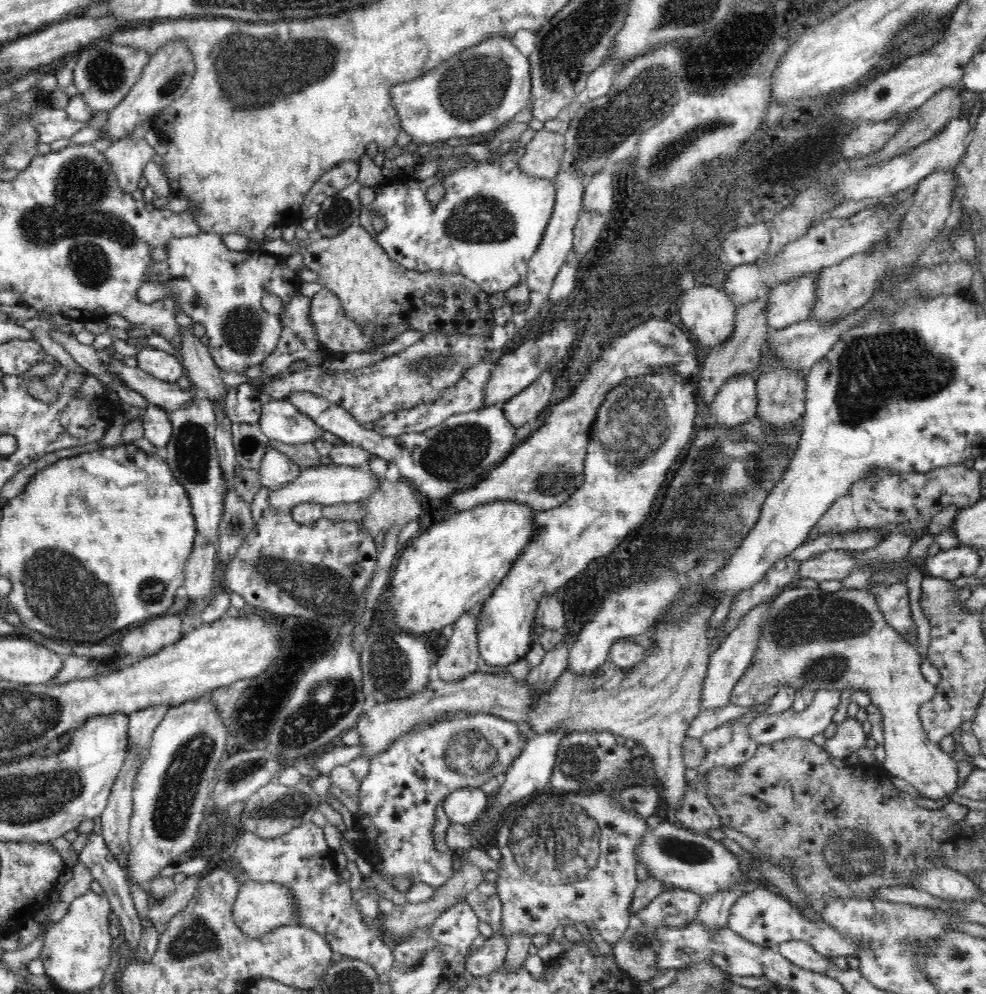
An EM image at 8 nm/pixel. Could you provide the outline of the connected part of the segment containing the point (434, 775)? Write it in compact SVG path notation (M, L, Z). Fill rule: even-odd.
M458 714L436 721L410 733L399 736L388 750L371 758L369 773L361 780L359 810L355 815L355 826L350 841L346 844L355 856L373 858L371 869L384 873L394 880L396 877L412 877L413 883L424 883L434 889L444 886L454 874L457 852L438 853L432 837L436 822L436 806L454 790L478 787L488 779L506 774L507 768L520 756L528 738L522 738L518 724L492 714Z

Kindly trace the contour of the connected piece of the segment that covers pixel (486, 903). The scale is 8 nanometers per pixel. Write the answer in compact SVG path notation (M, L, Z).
M484 881L466 897L466 903L477 915L479 921L488 923L493 929L492 936L498 936L502 932L502 902L496 889L496 882Z

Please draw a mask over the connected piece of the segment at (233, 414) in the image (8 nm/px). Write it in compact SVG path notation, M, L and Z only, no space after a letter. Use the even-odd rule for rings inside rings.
M250 382L241 383L239 388L228 388L228 416L232 422L241 422L244 424L256 424L259 423L261 418L262 404L259 400L261 393L255 390Z

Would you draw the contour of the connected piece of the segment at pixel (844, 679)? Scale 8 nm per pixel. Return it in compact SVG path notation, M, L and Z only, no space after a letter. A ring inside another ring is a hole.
M794 584L775 596L765 623L750 667L732 689L730 702L742 707L769 702L784 686L791 686L795 691L809 688L814 692L830 688L835 688L840 693L848 688L854 692L864 690L870 696L871 703L877 706L882 714L883 745L886 753L882 767L891 776L910 782L918 792L932 800L940 800L954 790L958 792L959 772L956 757L946 754L938 742L932 742L928 738L918 714L920 706L932 700L935 686L922 675L917 649L906 639L902 639L902 635L886 621L870 589L842 588L836 592L825 592L820 588Z

